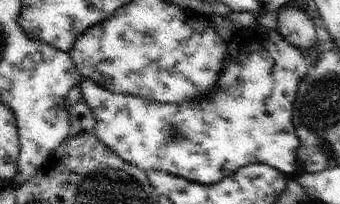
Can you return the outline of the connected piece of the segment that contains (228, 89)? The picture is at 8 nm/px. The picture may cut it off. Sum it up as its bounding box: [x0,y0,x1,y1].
[79,21,319,185]

